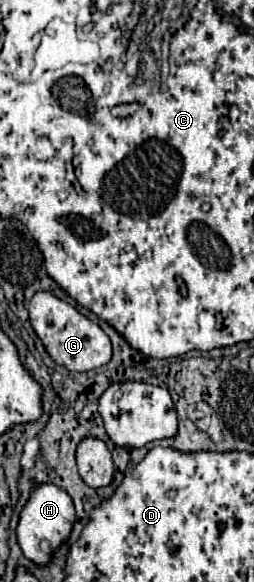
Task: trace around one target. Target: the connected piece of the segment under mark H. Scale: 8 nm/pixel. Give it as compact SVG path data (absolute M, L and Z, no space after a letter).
M37 484L31 492L31 498L27 500L27 504L23 506L19 514L17 540L23 554L39 566L47 564L51 558L51 552L57 550L57 546L63 540L67 540L73 528L73 522L75 522L75 508L73 508L71 496L55 484Z

